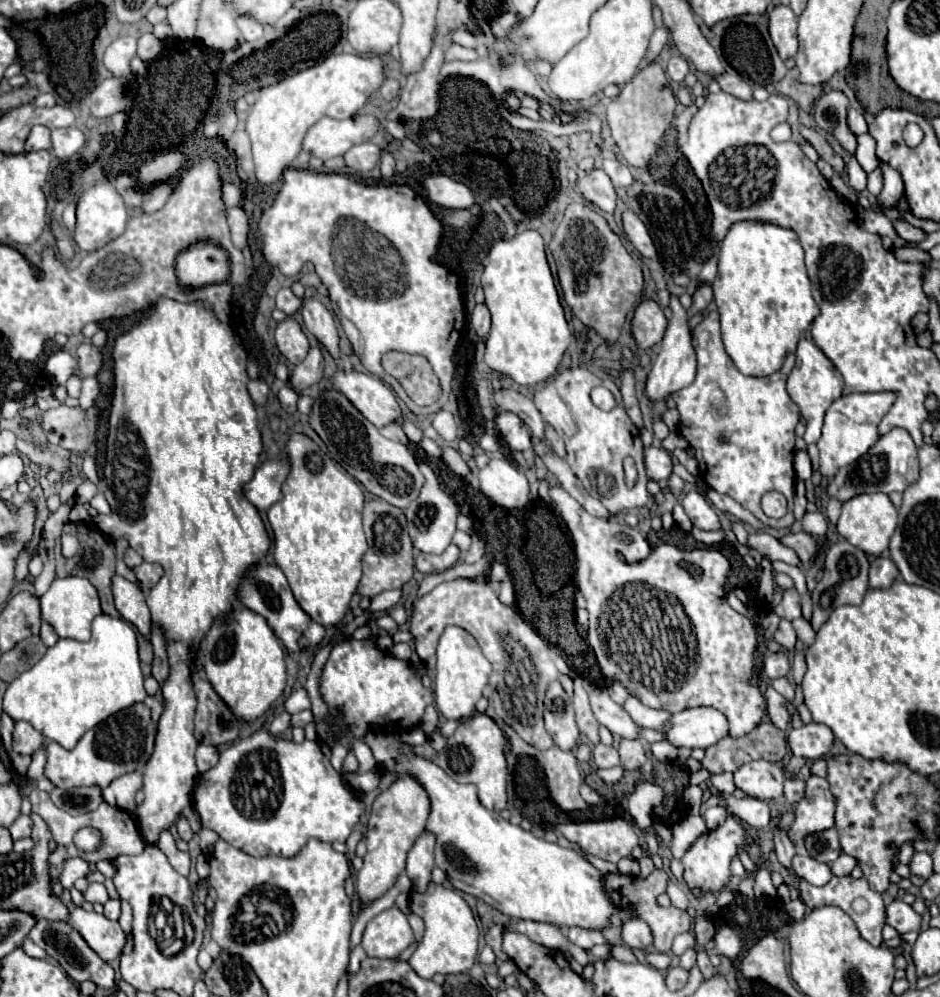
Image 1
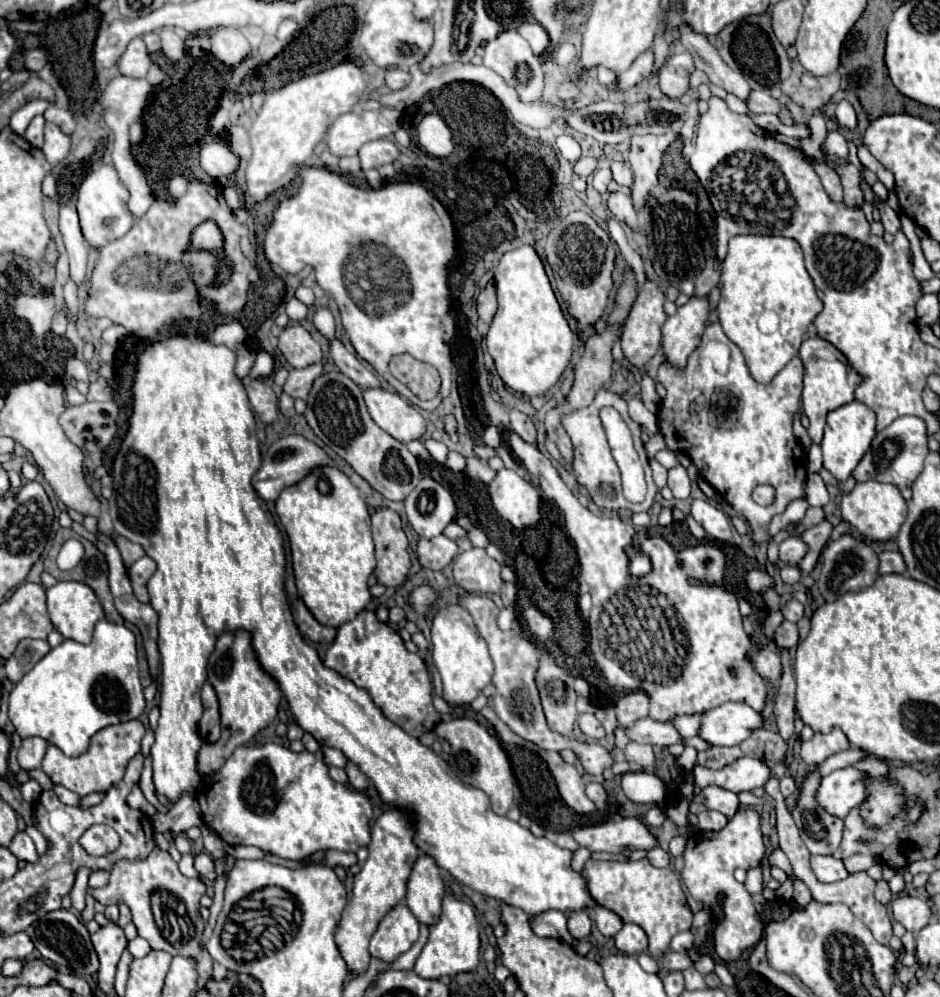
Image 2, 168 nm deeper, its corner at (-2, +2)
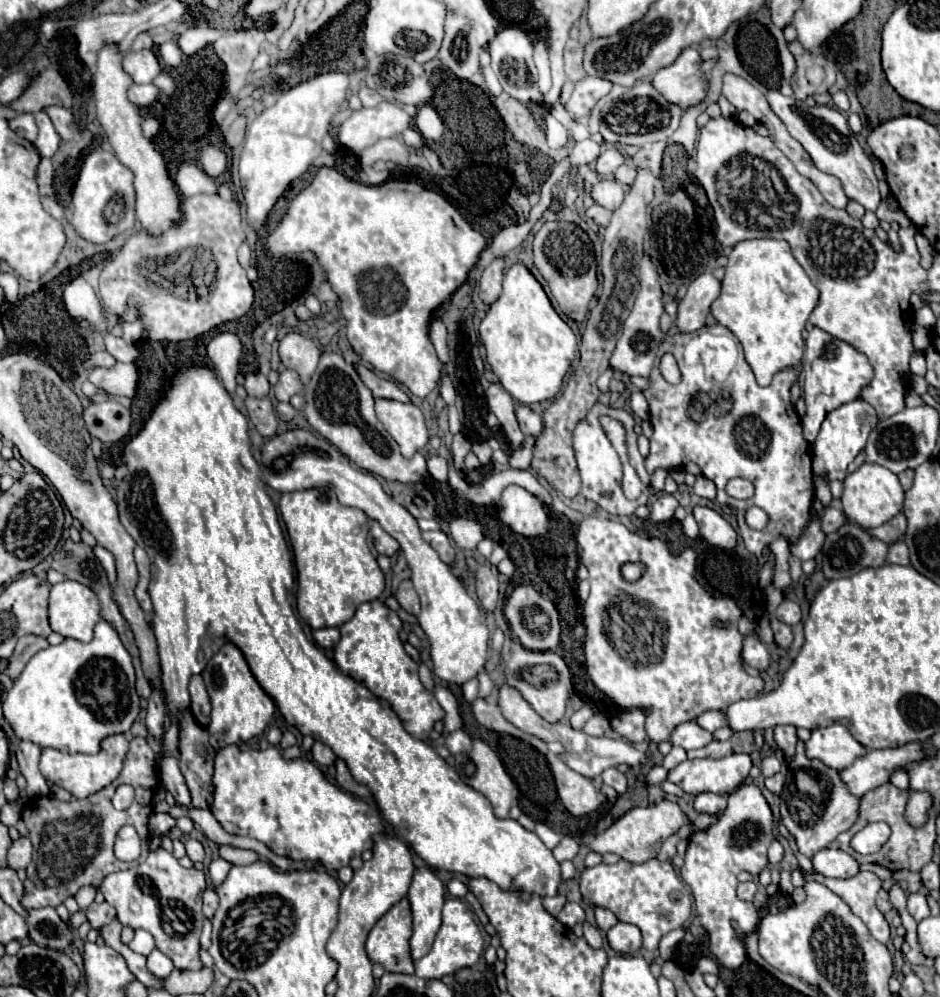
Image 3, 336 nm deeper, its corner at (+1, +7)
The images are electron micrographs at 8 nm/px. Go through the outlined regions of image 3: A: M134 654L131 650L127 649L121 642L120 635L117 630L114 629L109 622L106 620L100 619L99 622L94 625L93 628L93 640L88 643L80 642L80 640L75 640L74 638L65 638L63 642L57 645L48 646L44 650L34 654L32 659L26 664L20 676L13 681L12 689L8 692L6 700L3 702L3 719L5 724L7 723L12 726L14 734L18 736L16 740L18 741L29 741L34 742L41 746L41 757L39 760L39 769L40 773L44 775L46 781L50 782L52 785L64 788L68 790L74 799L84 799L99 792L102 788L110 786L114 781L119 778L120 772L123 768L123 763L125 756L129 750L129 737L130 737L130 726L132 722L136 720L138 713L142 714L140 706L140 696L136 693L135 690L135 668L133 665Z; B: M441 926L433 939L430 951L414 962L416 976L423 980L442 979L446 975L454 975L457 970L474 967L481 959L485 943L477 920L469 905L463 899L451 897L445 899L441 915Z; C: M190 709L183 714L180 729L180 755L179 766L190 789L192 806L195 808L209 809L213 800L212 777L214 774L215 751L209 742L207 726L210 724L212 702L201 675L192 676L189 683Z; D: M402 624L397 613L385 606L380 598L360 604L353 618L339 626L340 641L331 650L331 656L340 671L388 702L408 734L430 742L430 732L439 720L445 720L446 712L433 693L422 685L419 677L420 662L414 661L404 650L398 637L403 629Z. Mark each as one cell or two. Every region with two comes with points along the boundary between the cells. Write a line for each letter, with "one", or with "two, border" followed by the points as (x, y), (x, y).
A: two, border (129, 734), (120, 732), (106, 736), (94, 754), (70, 753), (49, 746), (41, 749)
B: one
C: two, border (189, 710), (195, 721), (206, 729)
D: one

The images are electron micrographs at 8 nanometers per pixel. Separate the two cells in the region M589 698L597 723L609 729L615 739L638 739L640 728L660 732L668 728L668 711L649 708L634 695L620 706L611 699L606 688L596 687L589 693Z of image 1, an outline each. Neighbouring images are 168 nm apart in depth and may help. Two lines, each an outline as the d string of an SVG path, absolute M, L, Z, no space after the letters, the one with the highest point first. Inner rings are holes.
M594 688L589 693L590 706L599 725L604 725L615 739L638 739L640 725L636 725L622 706L615 703L606 688Z
M630 695L623 702L622 709L629 714L629 717L632 718L636 725L640 725L640 728L648 728L660 732L668 728L670 719L668 711L649 708L642 704L642 701L634 697L634 695Z

